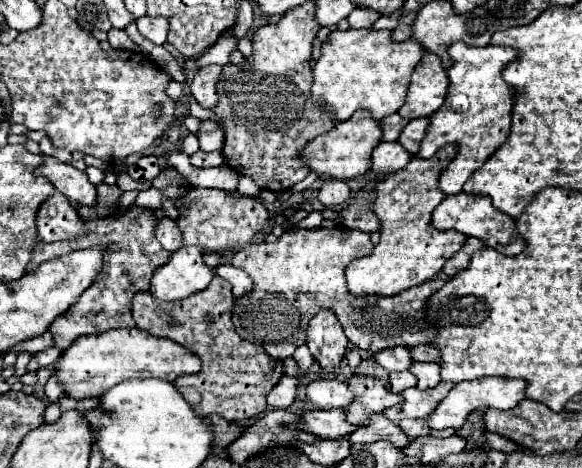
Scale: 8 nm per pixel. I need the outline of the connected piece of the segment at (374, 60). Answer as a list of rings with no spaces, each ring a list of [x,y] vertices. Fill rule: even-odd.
[[[332,31],[328,41],[322,43],[322,55],[312,69],[312,99],[336,121],[346,121],[356,111],[370,111],[370,115],[380,121],[402,107],[410,75],[424,53],[426,51],[412,39],[394,43],[390,39],[390,31]]]

